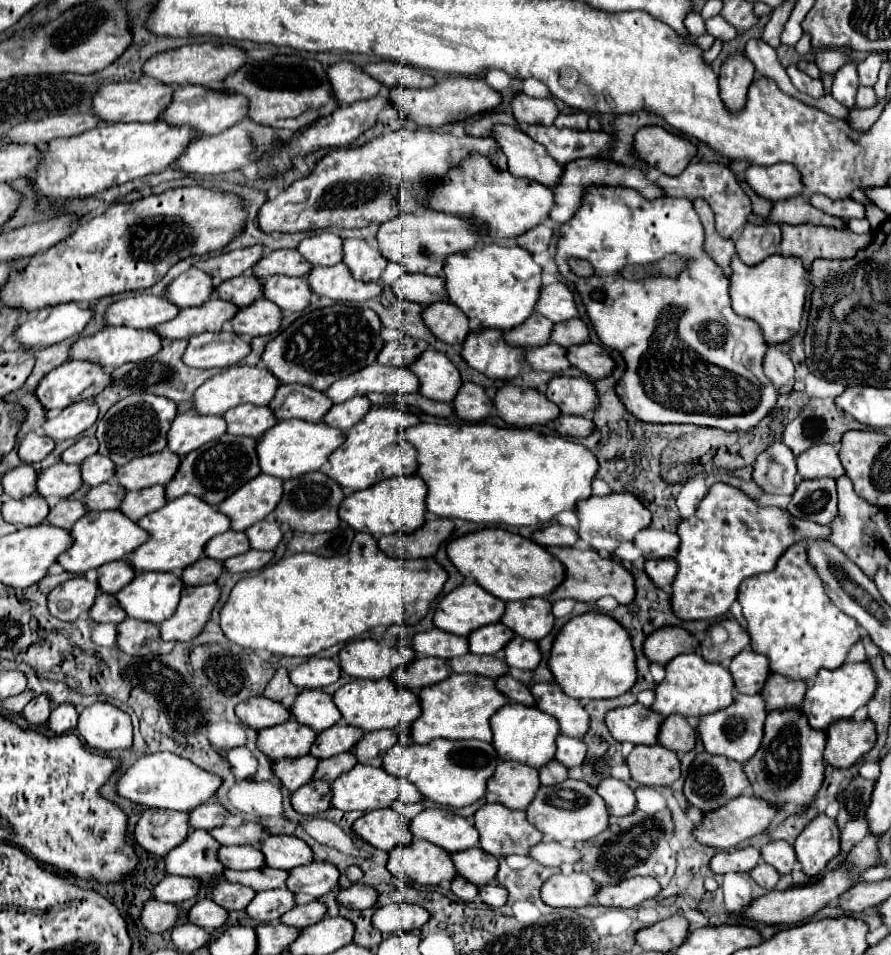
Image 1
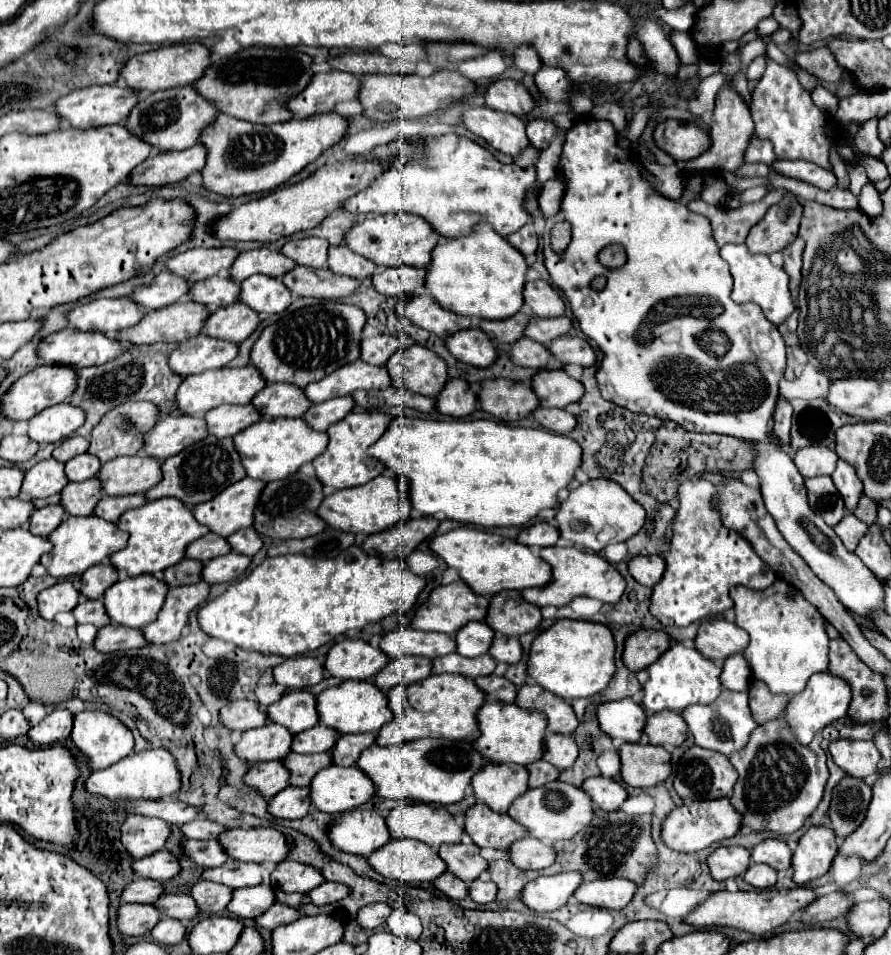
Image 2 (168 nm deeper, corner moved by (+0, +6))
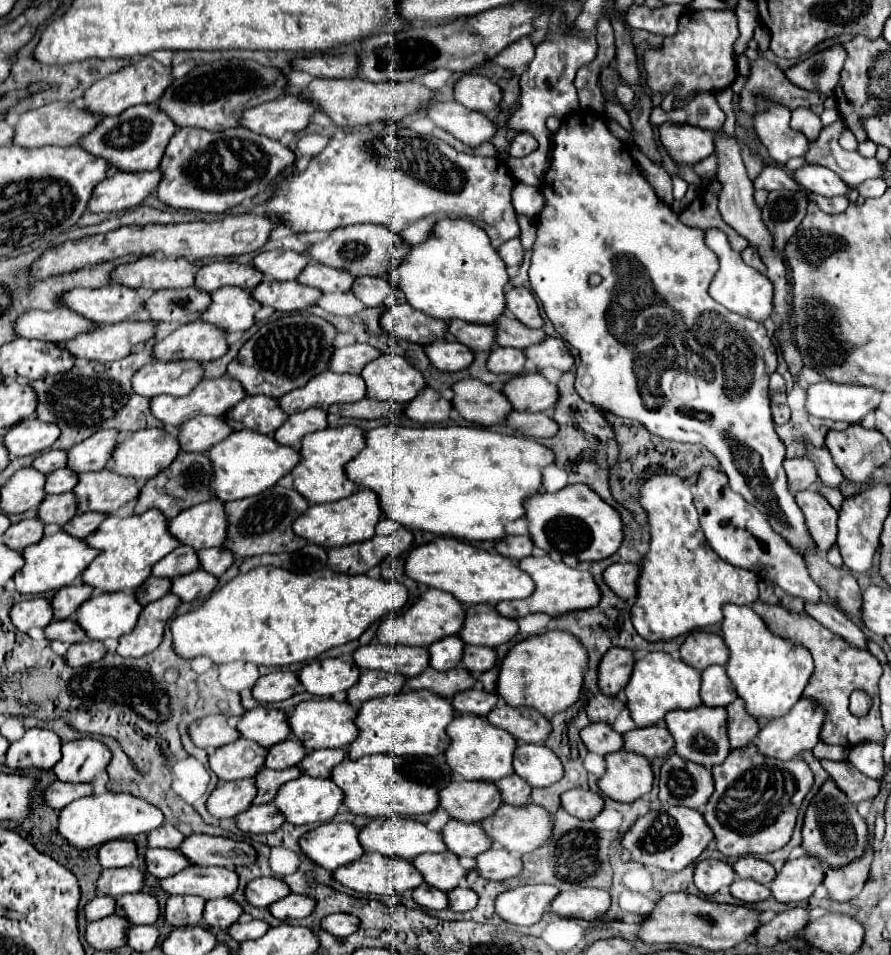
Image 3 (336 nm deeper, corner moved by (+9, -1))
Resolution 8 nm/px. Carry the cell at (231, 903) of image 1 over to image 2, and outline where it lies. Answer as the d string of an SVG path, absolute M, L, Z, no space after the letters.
M198 881L190 895L196 899L200 911L208 911L208 913L216 913L216 911L224 911L228 905L228 899L232 899L232 889L224 887L220 883L212 883L212 881Z

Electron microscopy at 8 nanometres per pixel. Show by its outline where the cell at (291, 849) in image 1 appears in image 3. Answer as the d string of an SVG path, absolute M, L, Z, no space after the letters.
M193 834L187 836L185 842L179 846L179 852L193 864L197 866L241 866L241 864L251 864L255 858L251 856L235 856L227 860L227 856L233 852L235 842L221 838L221 836L205 836L205 834Z

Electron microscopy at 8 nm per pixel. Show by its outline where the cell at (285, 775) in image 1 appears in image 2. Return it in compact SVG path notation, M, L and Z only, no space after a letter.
M282 759L254 763L250 765L250 771L246 773L244 781L256 787L264 797L274 797L284 787L288 787L288 769L284 767Z

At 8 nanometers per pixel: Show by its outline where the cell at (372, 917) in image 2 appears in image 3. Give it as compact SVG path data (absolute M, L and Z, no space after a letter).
M329 914L319 922L319 926L337 938L345 938L359 928L359 920L355 920L353 914Z

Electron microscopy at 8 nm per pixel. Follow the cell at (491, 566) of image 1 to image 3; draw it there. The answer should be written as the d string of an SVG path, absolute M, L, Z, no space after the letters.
M437 538L429 544L413 548L405 560L405 574L431 588L451 592L463 604L497 604L503 600L523 600L533 590L531 578L517 568L515 562L501 554L473 548L457 538Z

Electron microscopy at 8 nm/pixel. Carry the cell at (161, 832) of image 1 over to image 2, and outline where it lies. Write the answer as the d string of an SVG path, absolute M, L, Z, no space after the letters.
M128 815L122 825L122 843L134 859L164 849L170 835L170 825L164 819L148 819L146 815Z

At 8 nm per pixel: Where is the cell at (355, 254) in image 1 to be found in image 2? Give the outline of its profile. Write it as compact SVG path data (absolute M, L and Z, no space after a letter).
M346 245L330 247L328 251L328 269L336 275L348 275L354 279L366 279L372 277L376 271L376 263L370 259L364 259L362 255L352 253Z

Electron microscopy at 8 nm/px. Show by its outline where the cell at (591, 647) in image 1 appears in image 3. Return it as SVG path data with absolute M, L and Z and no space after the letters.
M559 630L545 632L515 644L507 652L505 660L499 666L495 692L499 694L499 698L505 700L505 704L513 708L535 708L545 718L551 718L577 702L585 670L587 652L577 638Z

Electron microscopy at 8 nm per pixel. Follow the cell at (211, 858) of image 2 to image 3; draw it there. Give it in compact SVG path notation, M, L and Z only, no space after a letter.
M147 848L145 850L145 864L147 874L155 876L157 880L173 876L187 868L191 862L179 854L179 850L167 850L167 848Z

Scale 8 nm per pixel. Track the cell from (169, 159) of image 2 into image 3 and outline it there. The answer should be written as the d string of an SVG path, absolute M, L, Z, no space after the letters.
M111 172L99 186L95 186L91 194L91 202L87 204L89 212L117 212L117 210L129 210L139 206L151 192L155 192L157 184L161 180L161 172L143 172L143 174L123 174L123 172Z

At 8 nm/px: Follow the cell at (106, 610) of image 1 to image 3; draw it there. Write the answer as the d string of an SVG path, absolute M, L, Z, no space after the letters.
M57 620L45 628L45 638L77 644L77 642L85 640L85 632L73 620Z

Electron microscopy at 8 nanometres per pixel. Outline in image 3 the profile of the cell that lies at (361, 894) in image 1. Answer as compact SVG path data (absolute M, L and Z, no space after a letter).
M289 894L283 900L277 900L269 906L271 914L277 920L293 920L293 918L305 918L313 912L315 902L309 896L299 896L299 894Z

